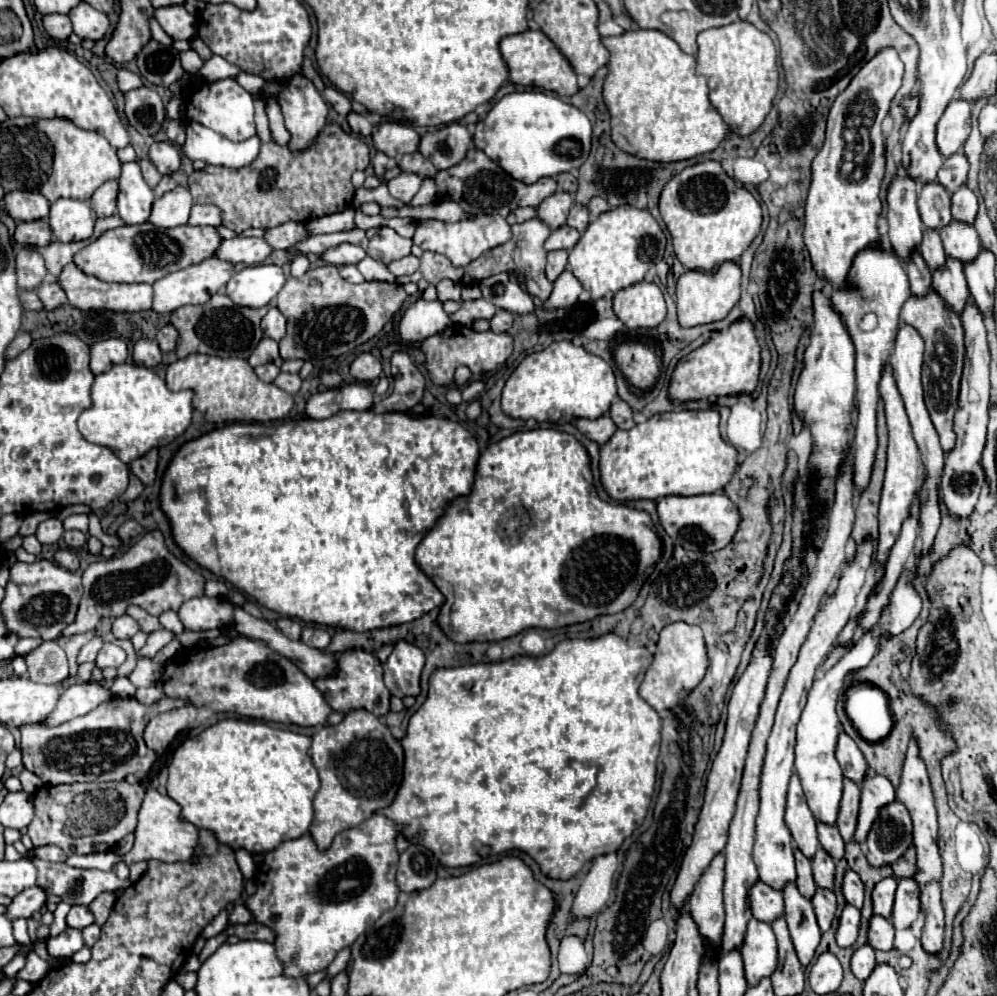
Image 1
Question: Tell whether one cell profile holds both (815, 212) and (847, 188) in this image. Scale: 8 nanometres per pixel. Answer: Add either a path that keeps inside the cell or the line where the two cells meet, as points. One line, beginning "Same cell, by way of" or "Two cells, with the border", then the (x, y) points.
Same cell, by way of (833, 201)

